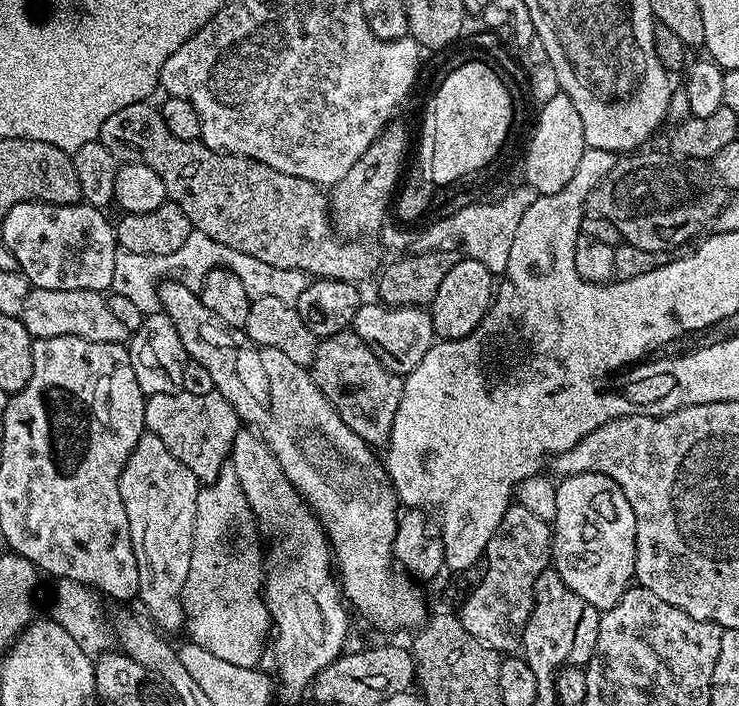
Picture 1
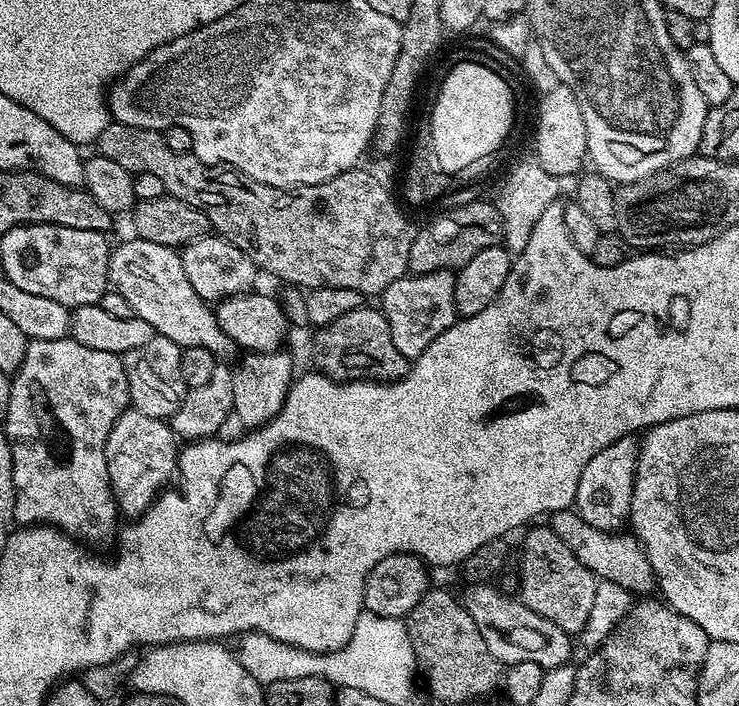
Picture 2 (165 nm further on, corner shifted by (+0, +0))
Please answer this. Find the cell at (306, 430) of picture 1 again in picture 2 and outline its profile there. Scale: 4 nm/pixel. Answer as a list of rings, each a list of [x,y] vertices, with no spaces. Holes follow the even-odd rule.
[[[131,238],[125,244],[111,249],[108,258],[108,283],[111,291],[126,298],[133,307],[133,314],[150,322],[153,333],[170,338],[182,348],[205,348],[216,353],[217,357],[228,358],[234,352],[234,345],[226,334],[222,334],[222,326],[218,326],[215,311],[209,301],[204,300],[190,286],[190,278],[186,278],[186,270],[182,270],[180,252],[174,248],[158,246],[158,242],[146,242],[139,238]]]

